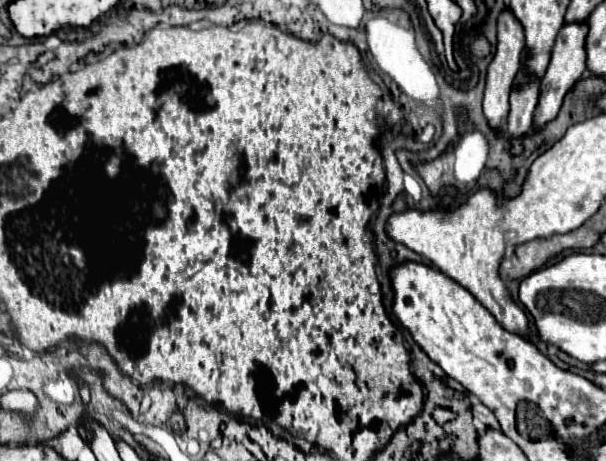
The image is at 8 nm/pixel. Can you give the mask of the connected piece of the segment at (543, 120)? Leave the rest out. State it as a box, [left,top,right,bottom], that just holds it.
[533,23,587,131]

